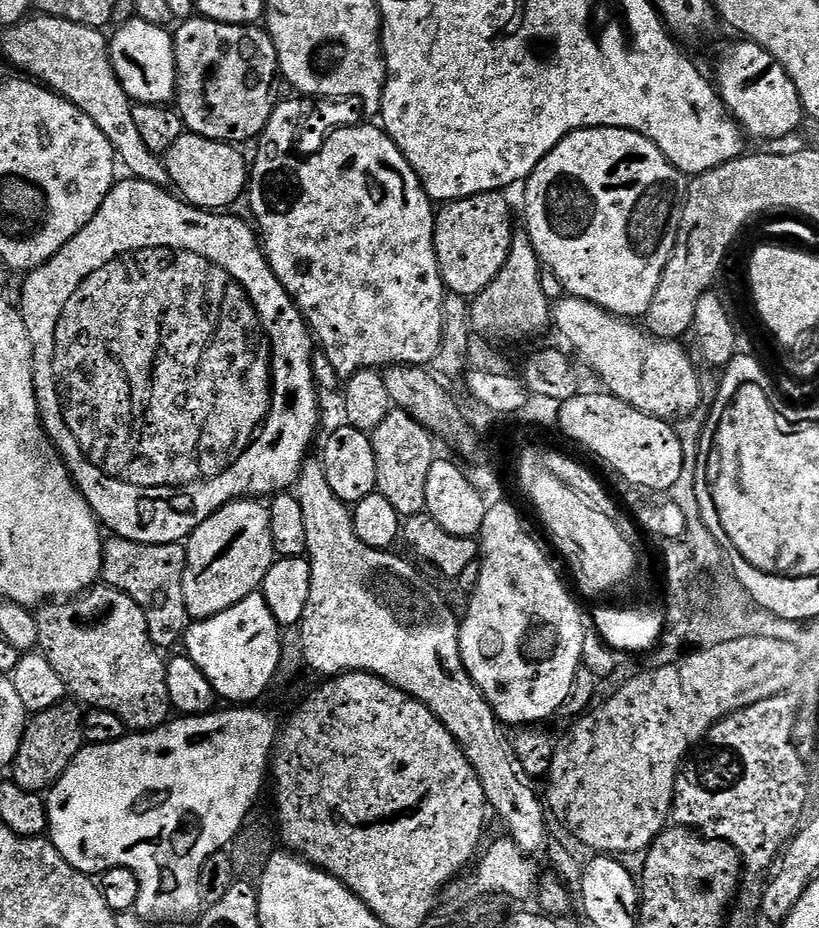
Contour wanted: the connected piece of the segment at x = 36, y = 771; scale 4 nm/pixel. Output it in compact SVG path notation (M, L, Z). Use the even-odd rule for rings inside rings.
M57 706L35 713L24 729L24 737L14 761L14 779L26 790L43 793L51 789L60 775L72 765L72 760L82 747L82 716L72 708Z

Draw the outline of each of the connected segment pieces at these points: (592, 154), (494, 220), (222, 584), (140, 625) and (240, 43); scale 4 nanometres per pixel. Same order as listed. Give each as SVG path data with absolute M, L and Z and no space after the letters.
M577 128L554 150L538 162L538 166L532 172L530 184L536 187L536 192L528 192L524 196L524 204L528 207L528 216L536 223L536 228L540 231L540 236L544 239L544 245L539 245L538 251L541 261L545 265L552 267L557 278L564 283L564 292L578 296L581 300L593 300L600 307L607 309L608 312L614 312L618 316L625 318L637 318L651 309L654 302L654 294L662 282L662 274L670 262L672 252L676 249L676 240L680 237L680 223L684 217L684 204L688 200L689 177L684 177L674 165L668 161L668 156L655 144L651 135L634 128Z
M503 191L483 192L461 200L445 203L436 217L436 252L440 255L440 272L444 275L444 287L449 293L475 298L502 270L512 249L512 204Z
M237 498L216 509L210 518L206 518L186 540L186 566L182 594L186 598L186 610L189 617L204 619L218 614L230 606L237 604L263 585L270 566L277 559L276 547L272 545L270 534L270 514L267 503L259 504L256 498Z
M100 582L95 586L89 587L83 594L77 594L65 599L63 602L41 603L39 607L35 609L34 613L38 624L38 634L40 635L39 651L48 657L50 666L54 666L54 670L58 670L58 674L64 679L65 689L67 689L71 695L73 692L78 699L85 700L85 705L94 708L109 708L114 714L122 717L125 725L132 730L159 728L161 724L169 719L170 713L173 711L173 706L168 700L168 665L165 657L160 657L163 656L161 649L157 648L155 642L150 638L146 614L142 610L142 606L138 604L130 593L124 591L123 588L114 588L107 583Z
M199 14L193 15L191 18L183 21L179 25L180 29L175 29L174 32L174 43L176 45L176 95L174 97L175 107L178 109L181 118L184 120L184 127L189 132L197 134L203 134L209 136L211 140L223 140L225 142L240 142L236 140L252 140L255 141L259 137L260 133L263 132L264 127L270 122L273 110L276 109L278 103L278 95L276 96L276 80L278 81L278 65L276 63L276 47L272 41L271 36L268 35L267 31L263 27L253 26L251 24L220 24L217 20L209 20L208 17Z

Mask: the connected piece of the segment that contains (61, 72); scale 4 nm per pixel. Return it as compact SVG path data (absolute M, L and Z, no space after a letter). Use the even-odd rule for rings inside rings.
M32 14L21 20L20 23L11 25L5 32L8 32L4 36L5 58L14 67L21 68L24 71L21 73L35 78L39 83L51 88L52 91L60 93L64 99L69 100L72 104L77 104L98 125L102 134L106 134L115 155L122 161L123 167L125 164L132 171L129 173L133 177L149 180L151 184L161 186L169 183L165 161L148 148L146 142L142 140L142 134L138 132L138 125L134 122L134 114L132 113L134 102L128 97L126 90L116 77L116 69L112 66L112 56L110 55L110 40L107 35L103 36L105 33L101 29L81 24L78 20L67 20L61 16Z

